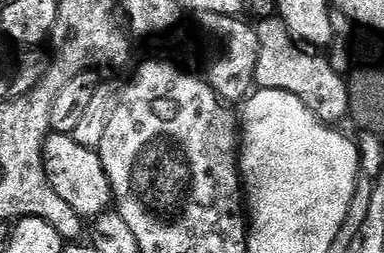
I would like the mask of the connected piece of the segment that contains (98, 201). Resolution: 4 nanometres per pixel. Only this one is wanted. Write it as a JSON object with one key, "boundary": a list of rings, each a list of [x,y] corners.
{"boundary":[[[52,130],[43,146],[45,177],[49,177],[49,185],[53,185],[54,191],[64,199],[65,205],[69,205],[69,209],[76,211],[84,221],[94,221],[113,203],[105,165],[101,165],[101,157],[96,148],[81,145],[74,134],[67,132],[66,135],[63,131],[65,130]]]}

